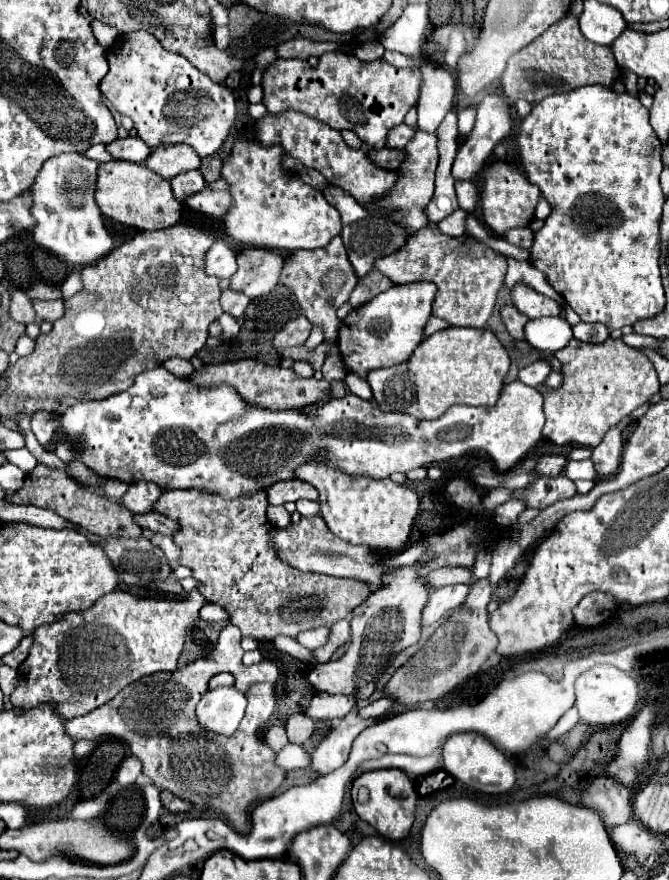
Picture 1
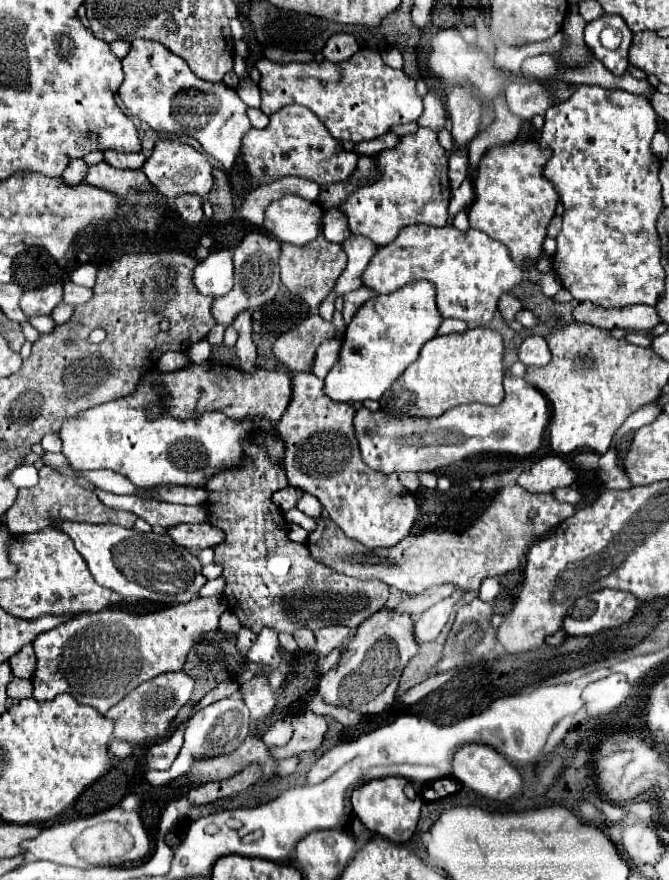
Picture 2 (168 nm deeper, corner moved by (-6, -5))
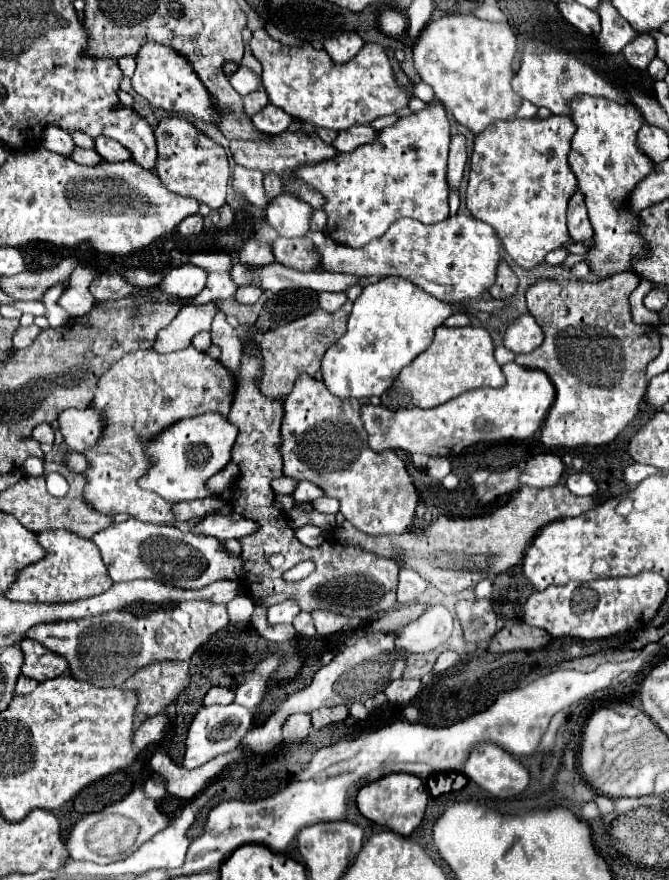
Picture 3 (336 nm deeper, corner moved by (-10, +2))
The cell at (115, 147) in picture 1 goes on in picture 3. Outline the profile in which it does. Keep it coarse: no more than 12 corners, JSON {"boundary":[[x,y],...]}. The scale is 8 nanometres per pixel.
{"boundary":[[108,137],[96,139],[102,159],[120,163],[130,161],[130,151]]}

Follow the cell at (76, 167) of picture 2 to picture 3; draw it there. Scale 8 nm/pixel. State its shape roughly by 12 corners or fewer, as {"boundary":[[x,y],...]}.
{"boundary":[[46,127],[42,145],[70,157],[74,141],[58,127]]}

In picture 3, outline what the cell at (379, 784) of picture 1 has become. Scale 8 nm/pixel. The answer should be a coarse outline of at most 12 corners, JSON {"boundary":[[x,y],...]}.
{"boundary":[[390,773],[358,791],[360,813],[410,835],[424,817],[426,783]]}

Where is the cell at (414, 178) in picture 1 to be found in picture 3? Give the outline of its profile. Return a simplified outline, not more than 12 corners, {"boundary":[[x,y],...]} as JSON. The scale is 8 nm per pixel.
{"boundary":[[442,103],[294,177],[324,193],[324,233],[364,247],[400,217],[438,223]]}

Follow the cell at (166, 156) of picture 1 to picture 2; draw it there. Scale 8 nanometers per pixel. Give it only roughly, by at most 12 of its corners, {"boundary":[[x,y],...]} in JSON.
{"boundary":[[178,138],[158,140],[142,166],[166,198],[206,200],[212,164]]}

